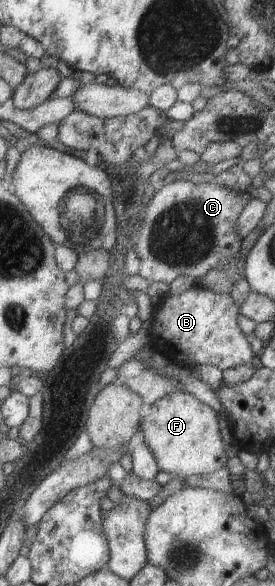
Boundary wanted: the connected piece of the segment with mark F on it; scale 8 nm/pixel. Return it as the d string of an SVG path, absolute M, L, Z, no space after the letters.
M185 390L165 394L159 400L155 400L150 405L148 413L140 420L140 430L143 432L145 446L151 451L161 471L184 478L191 475L203 476L226 468L228 458L225 456L225 445L223 445L219 435L217 413Z

